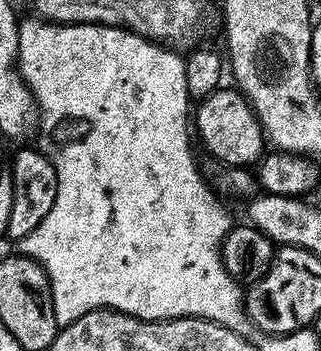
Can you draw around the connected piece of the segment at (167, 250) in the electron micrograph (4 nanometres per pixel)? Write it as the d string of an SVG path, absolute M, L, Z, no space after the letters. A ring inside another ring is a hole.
M30 17L27 23L25 20L21 24L18 69L22 81L28 84L30 92L38 102L40 131L43 136L46 134L44 151L54 162L54 168L58 174L58 196L52 213L44 217L44 225L40 225L36 233L21 239L20 251L21 254L36 260L48 273L59 328L68 328L88 313L103 309L123 311L125 315L134 315L138 319L147 319L153 323L158 323L162 319L209 319L212 323L219 323L222 327L236 332L241 332L242 326L247 326L244 291L238 288L238 283L234 279L250 279L249 281L262 279L274 263L276 244L260 229L249 225L236 228L226 239L226 234L230 231L230 215L222 208L217 197L210 192L209 185L202 180L202 175L194 164L194 147L190 144L190 135L192 139L190 95L194 101L207 99L209 95L220 90L223 86L222 78L225 75L227 78L228 75L227 60L223 52L219 51L213 51L212 48L202 45L183 58L179 52L165 45L151 43L149 39L121 27L97 25L63 27L37 17Z

